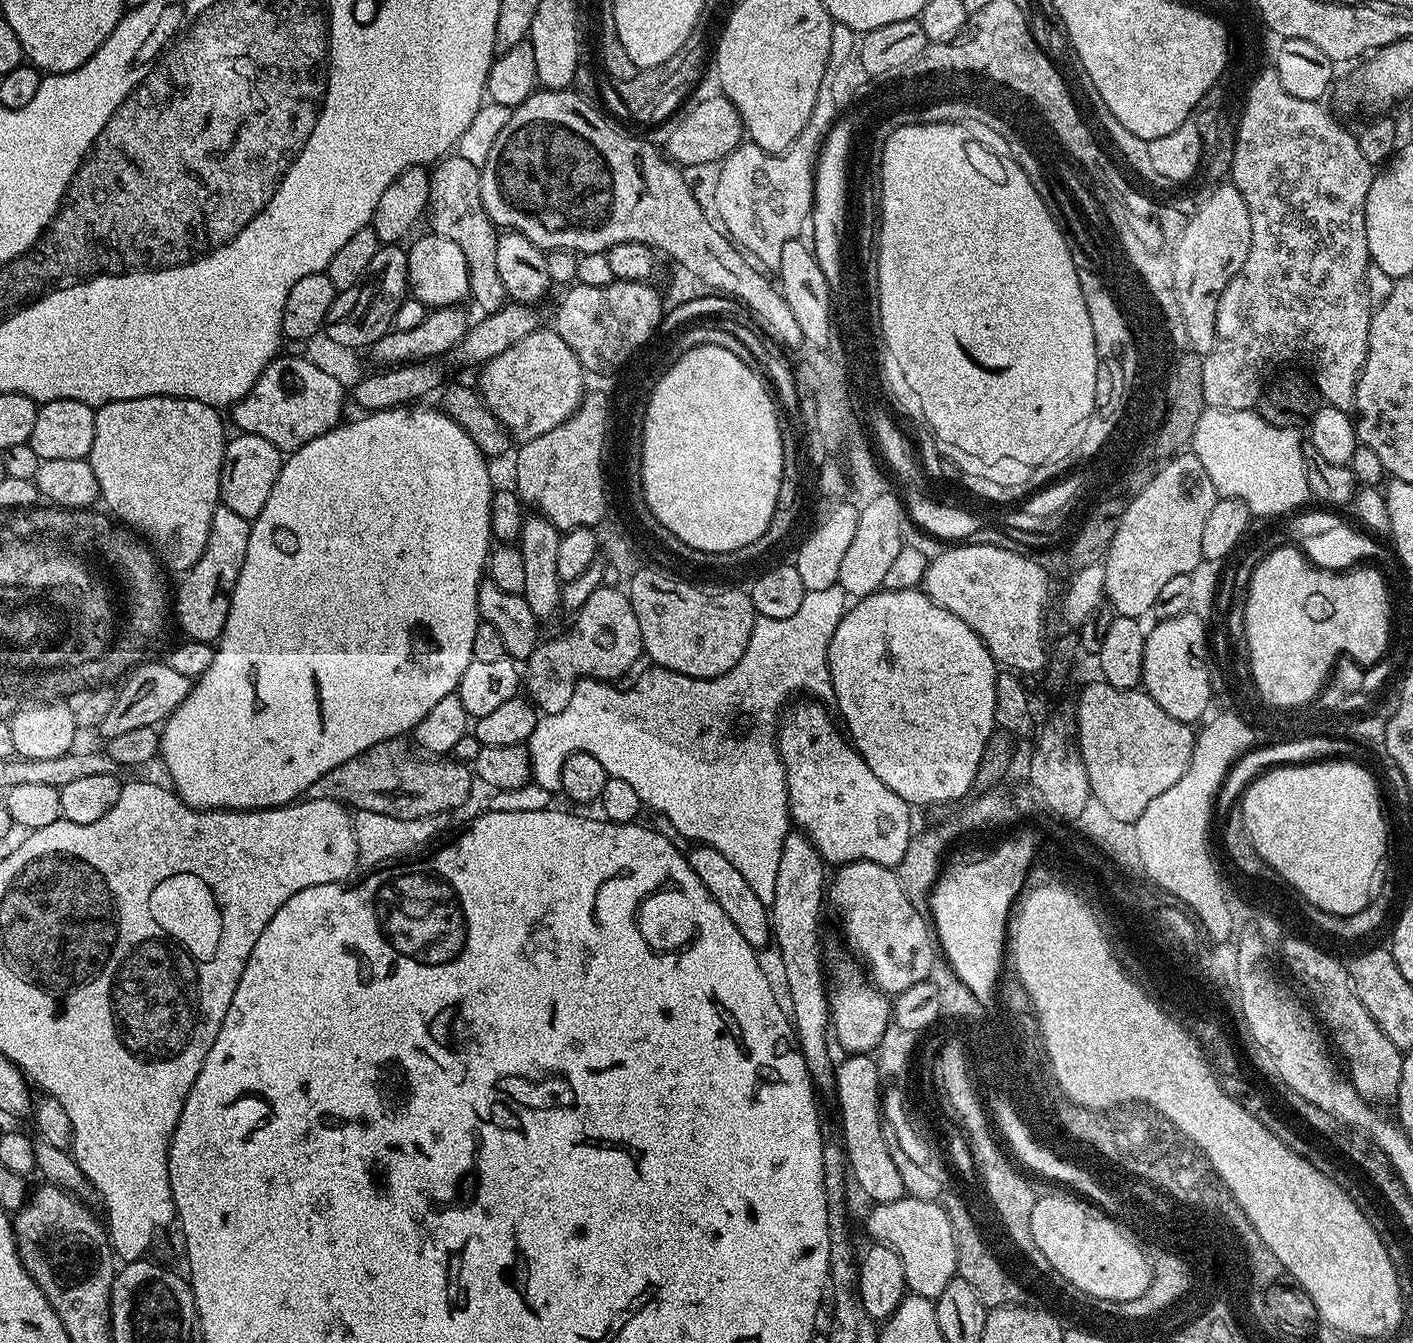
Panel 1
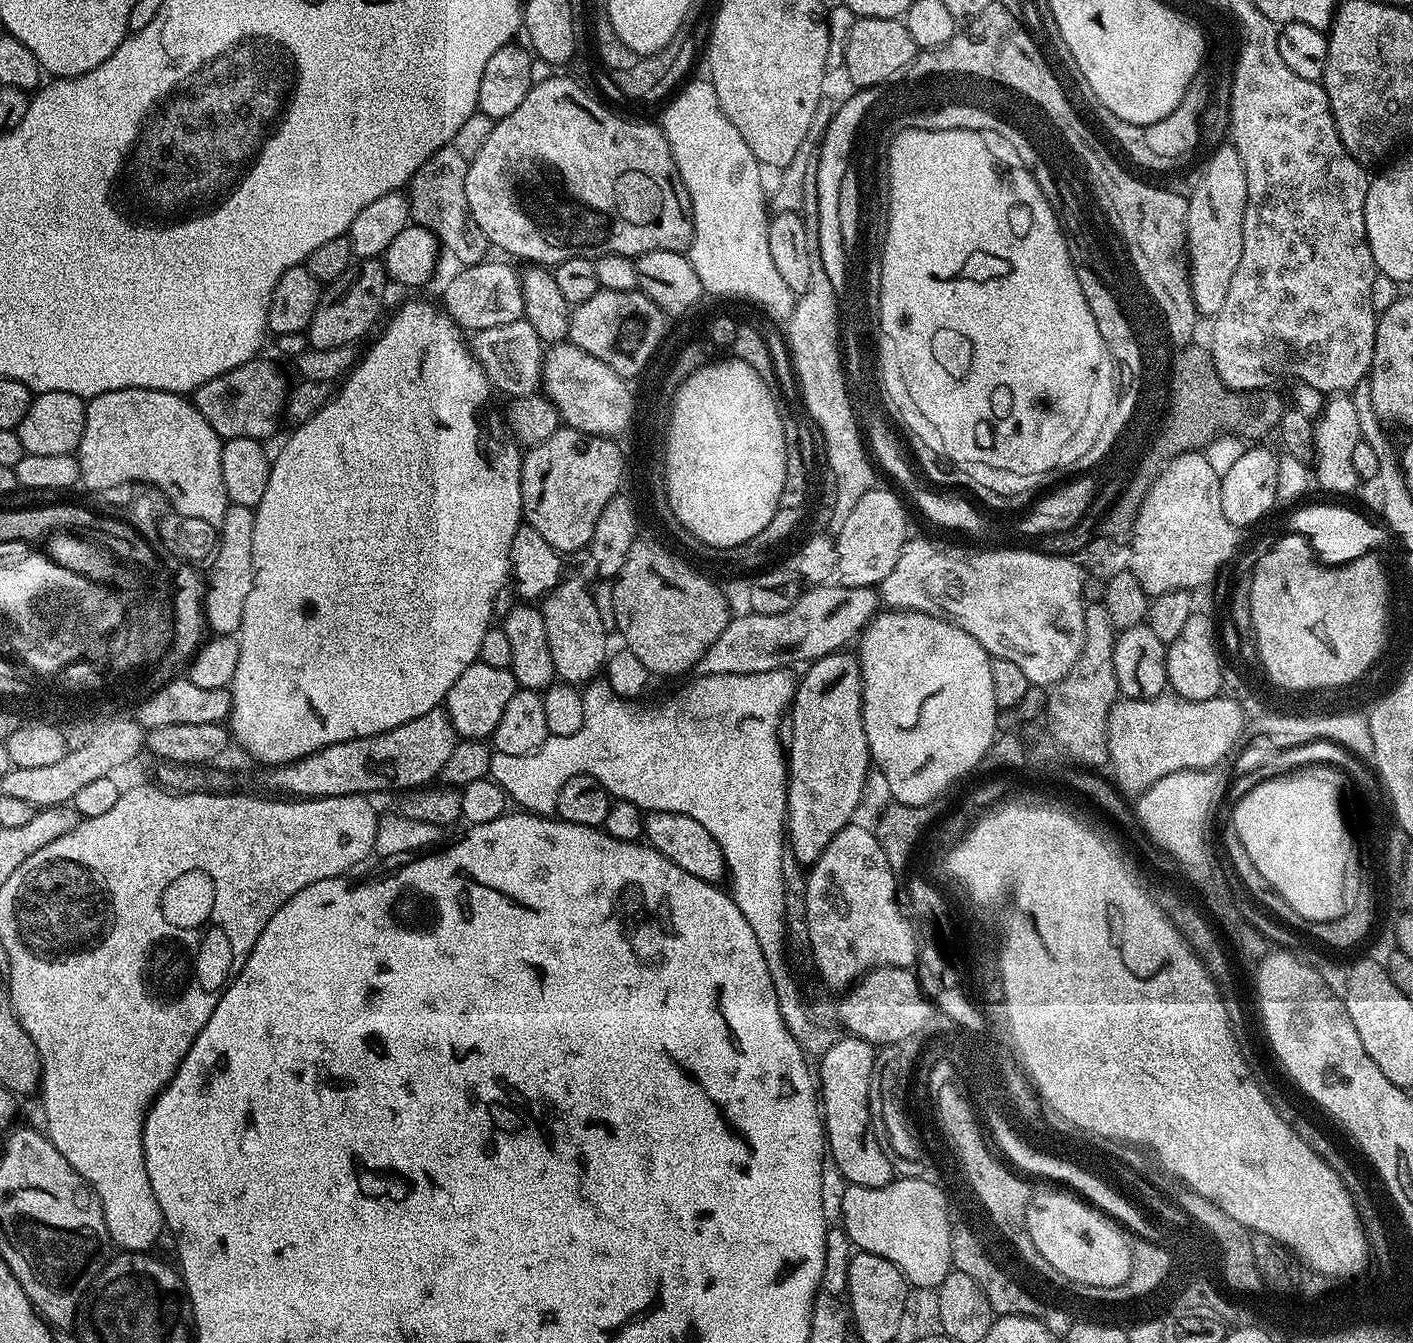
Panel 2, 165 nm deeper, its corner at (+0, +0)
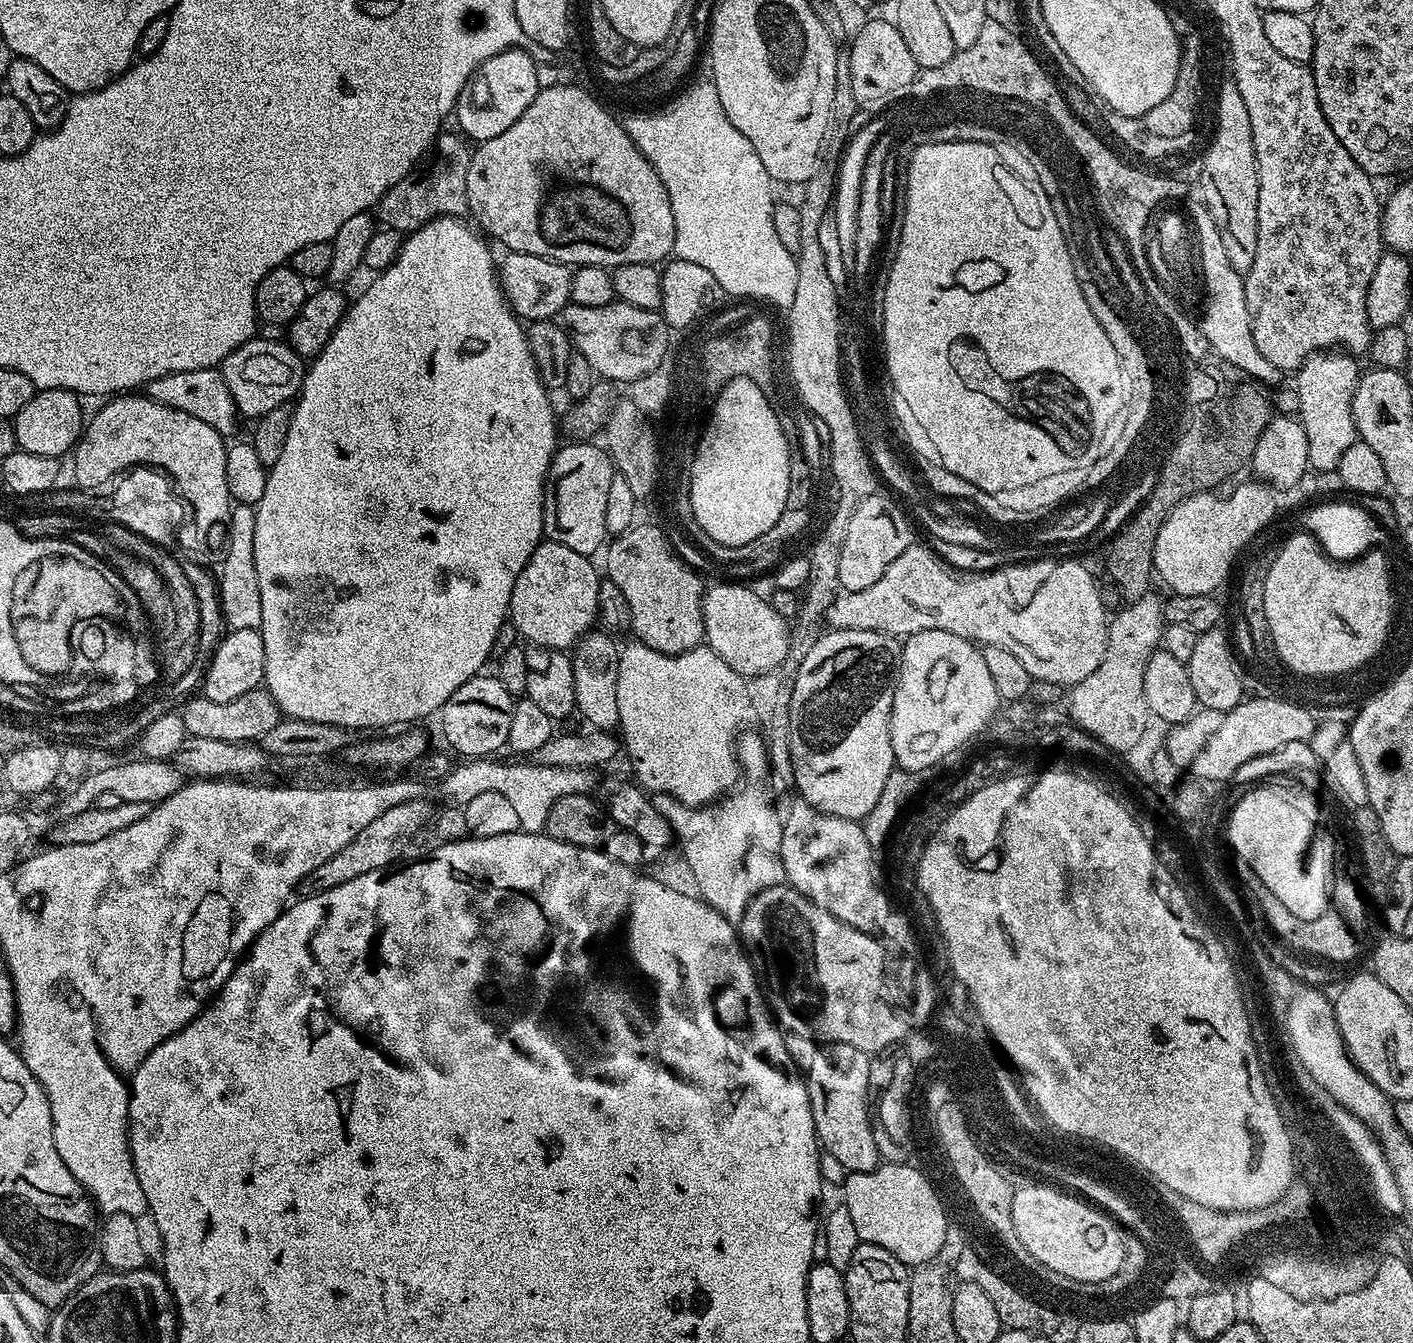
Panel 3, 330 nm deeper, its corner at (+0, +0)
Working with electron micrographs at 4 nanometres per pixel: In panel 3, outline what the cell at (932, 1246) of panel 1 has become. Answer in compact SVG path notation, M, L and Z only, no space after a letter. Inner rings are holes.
M896 1162L881 1163L869 1172L847 1173L842 1204L850 1212L860 1241L890 1250L894 1258L909 1266L931 1264L946 1248L945 1205L933 1181L919 1167L892 1163Z

